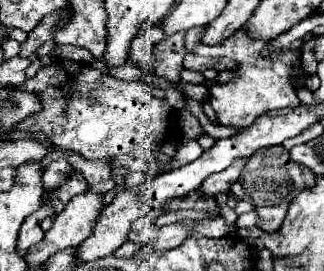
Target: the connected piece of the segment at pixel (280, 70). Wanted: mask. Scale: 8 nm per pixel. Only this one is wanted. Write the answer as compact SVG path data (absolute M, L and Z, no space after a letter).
M194 27L186 33L186 51L196 53L196 55L208 55L208 57L230 57L240 63L238 77L232 79L226 85L210 87L210 97L208 103L212 105L218 123L226 127L248 127L252 125L260 115L272 109L280 107L296 107L300 105L300 99L296 95L296 89L292 87L290 73L292 65L298 59L298 51L276 51L272 57L262 57L260 49L266 45L264 41L256 41L246 35L246 31L236 31L232 37L222 41L220 45L202 45L200 43L200 33L204 27Z

